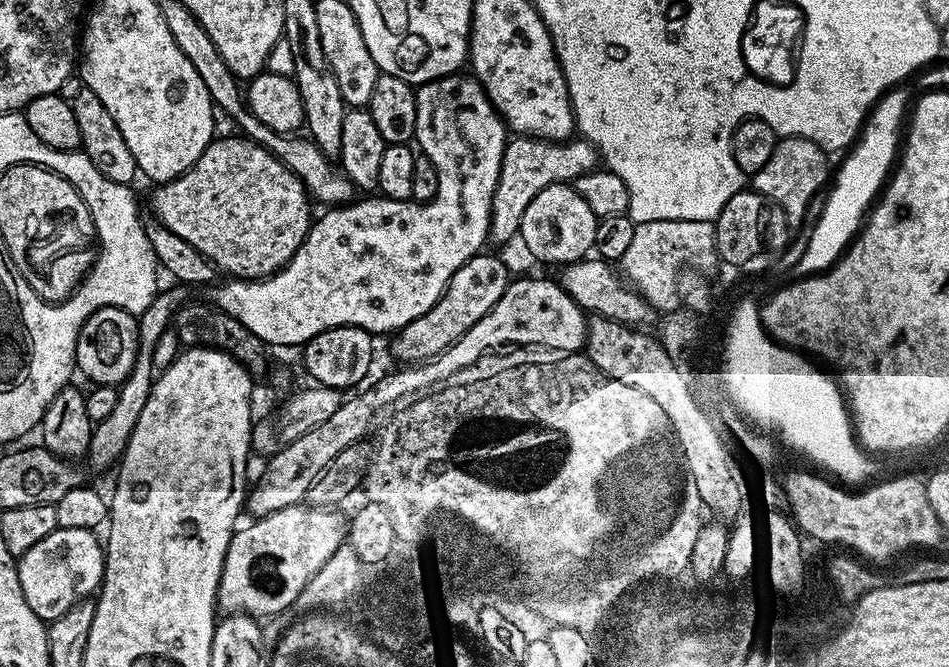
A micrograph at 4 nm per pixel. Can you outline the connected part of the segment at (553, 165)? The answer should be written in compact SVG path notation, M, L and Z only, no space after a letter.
M513 135L504 145L502 166L498 174L498 186L492 199L491 239L504 244L520 230L520 223L526 214L526 206L546 186L575 182L579 176L593 171L598 164L598 153L587 140L569 138L563 142L539 140L537 136Z

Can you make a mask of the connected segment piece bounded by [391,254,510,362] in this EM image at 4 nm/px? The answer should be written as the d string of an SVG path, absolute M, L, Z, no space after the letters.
M484 255L471 256L450 278L436 305L391 337L392 352L400 362L423 362L446 351L496 305L498 298L502 298L510 283L508 268L498 257Z

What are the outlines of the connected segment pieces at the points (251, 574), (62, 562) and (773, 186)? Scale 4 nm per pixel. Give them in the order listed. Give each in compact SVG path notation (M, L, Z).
M295 504L290 507L283 507L282 510L275 511L274 514L266 515L264 517L259 517L254 521L251 521L250 525L241 525L238 529L235 529L232 534L229 546L227 546L227 552L225 558L223 558L223 568L220 574L219 590L216 594L217 607L219 611L224 614L243 614L249 615L253 618L261 618L260 616L266 616L265 618L277 617L278 613L289 610L295 605L296 600L306 586L307 582L312 579L312 577L328 562L328 558L338 550L340 545L347 541L348 535L348 521L347 515L342 515L338 513L337 509L327 508L324 506L315 506L309 504Z
M56 527L42 542L34 542L26 554L18 557L16 569L22 582L22 594L40 620L58 619L77 600L91 597L99 589L104 579L104 548L101 541L100 544L96 541L96 535L95 531Z
M784 136L777 139L774 154L770 154L770 162L766 162L762 170L751 176L751 191L761 192L767 200L776 203L786 214L789 225L796 226L796 223L807 214L812 199L820 192L820 187L824 183L829 183L828 160L829 153L818 147L814 141L801 136Z

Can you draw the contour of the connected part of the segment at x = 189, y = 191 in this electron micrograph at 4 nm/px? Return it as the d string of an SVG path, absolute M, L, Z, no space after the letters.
M235 134L236 136L228 136L225 140L220 138L213 139L209 144L208 149L198 157L191 168L186 169L181 176L176 177L175 180L170 180L159 185L160 188L152 196L152 208L155 219L159 220L161 224L169 229L178 238L184 239L222 273L229 272L227 275L232 278L239 278L242 280L263 280L265 276L273 276L274 273L279 272L285 264L291 260L293 254L298 250L298 246L302 246L302 242L308 236L308 230L314 220L314 212L308 209L310 205L310 197L304 191L304 183L292 171L289 170L282 161L276 158L272 152L267 152L260 144L255 144L253 140L245 138L243 135Z

